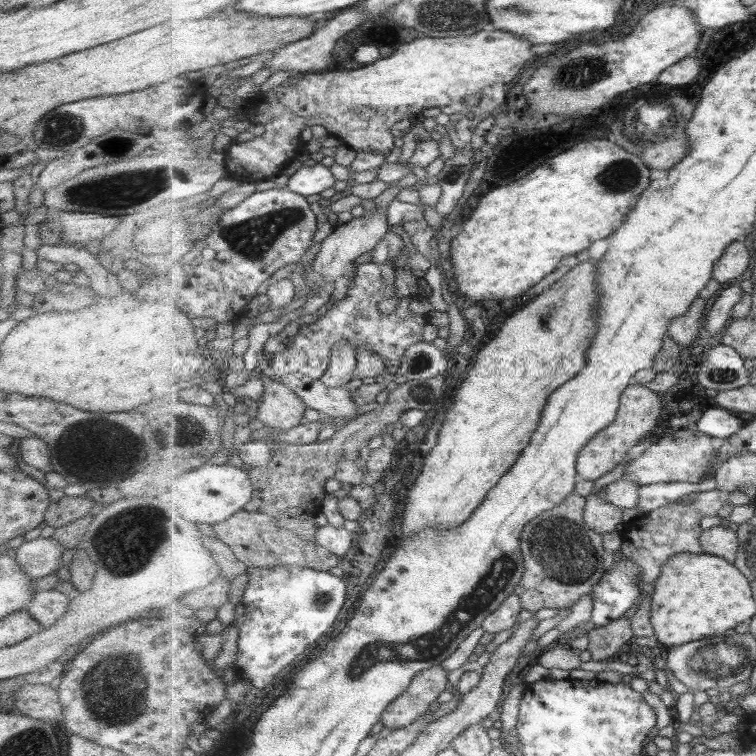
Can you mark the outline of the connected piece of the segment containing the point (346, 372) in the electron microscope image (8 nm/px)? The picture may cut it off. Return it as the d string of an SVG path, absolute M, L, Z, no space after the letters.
M338 343L333 350L331 367L322 378L331 387L340 387L352 382L359 368L358 348L352 343Z

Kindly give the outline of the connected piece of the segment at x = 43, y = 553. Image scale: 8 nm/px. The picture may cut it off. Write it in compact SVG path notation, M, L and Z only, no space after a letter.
M38 537L24 541L16 550L18 564L34 580L57 572L64 547L54 537Z

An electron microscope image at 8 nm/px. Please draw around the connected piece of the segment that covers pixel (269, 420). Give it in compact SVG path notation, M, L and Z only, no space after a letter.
M268 381L264 400L258 408L257 415L266 426L288 431L294 426L306 424L304 416L308 407L291 388L277 381Z

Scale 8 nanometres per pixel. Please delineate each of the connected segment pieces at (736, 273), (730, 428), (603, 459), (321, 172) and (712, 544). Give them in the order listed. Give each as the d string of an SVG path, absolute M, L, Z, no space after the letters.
M738 240L730 244L726 254L715 264L715 279L722 284L740 278L752 264L752 252L748 250L745 242Z
M716 406L708 409L698 422L698 428L722 442L738 434L744 422L730 409Z
M631 384L623 394L622 406L619 410L618 418L602 432L599 432L588 444L579 452L579 474L583 480L598 480L616 466L628 460L626 454L628 450L638 446L652 428L656 428L658 418L664 412L661 393L652 390L647 385Z
M324 164L315 166L302 166L301 169L291 177L288 189L299 193L301 196L314 196L331 190L336 186L336 176L332 174L332 168Z
M726 522L717 527L706 529L703 532L701 540L706 554L723 556L732 564L737 563L742 544L740 544L740 540L738 540L736 531L730 529L726 525Z

